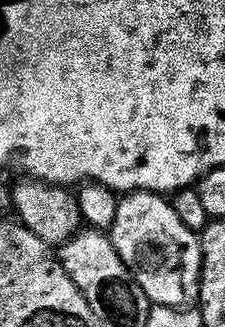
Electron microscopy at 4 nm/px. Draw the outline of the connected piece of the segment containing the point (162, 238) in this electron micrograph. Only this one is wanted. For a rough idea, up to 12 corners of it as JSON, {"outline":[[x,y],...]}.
{"outline":[[159,192],[116,201],[110,239],[153,305],[200,299],[200,238]]}

